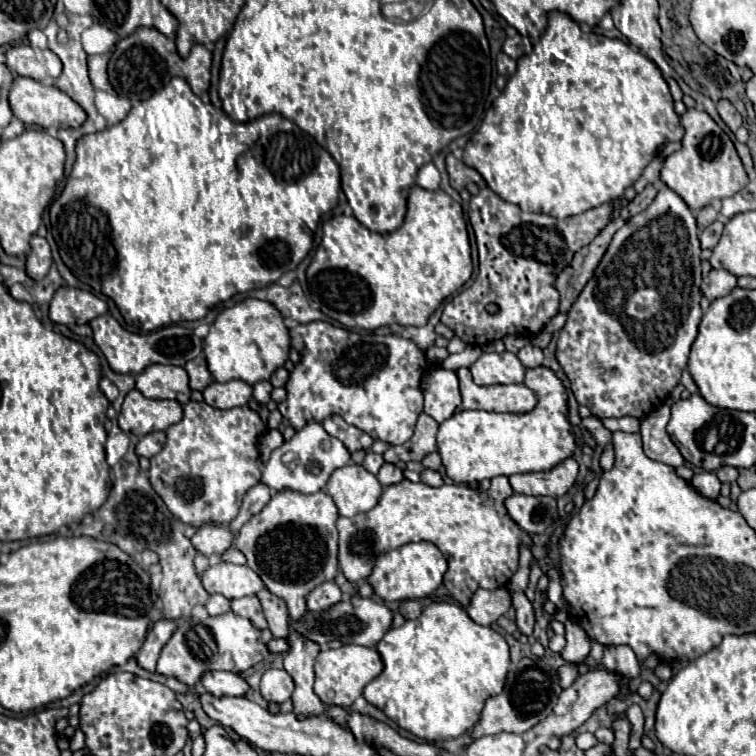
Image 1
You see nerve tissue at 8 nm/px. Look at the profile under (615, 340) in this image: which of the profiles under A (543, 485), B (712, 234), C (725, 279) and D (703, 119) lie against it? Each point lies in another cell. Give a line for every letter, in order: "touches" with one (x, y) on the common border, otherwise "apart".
A: apart
B: touches (699, 240)
C: touches (700, 286)
D: touches (679, 196)

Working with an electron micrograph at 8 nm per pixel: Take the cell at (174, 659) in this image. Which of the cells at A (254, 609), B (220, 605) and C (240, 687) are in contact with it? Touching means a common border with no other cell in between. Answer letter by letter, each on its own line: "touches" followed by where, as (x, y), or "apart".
A: touches (247, 618)
B: touches (216, 615)
C: touches (218, 670)

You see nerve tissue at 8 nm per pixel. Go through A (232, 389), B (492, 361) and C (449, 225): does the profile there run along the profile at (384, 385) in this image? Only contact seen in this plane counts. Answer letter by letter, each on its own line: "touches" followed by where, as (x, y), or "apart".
A: apart
B: apart
C: touches (356, 329)

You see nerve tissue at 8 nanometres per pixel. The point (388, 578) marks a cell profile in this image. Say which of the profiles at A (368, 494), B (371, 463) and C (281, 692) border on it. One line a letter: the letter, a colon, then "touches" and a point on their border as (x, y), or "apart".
A: apart
B: apart
C: apart

